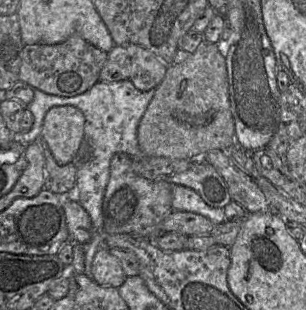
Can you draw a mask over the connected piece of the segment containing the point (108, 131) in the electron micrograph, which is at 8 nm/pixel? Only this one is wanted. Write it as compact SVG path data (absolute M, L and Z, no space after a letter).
M129 80L98 81L86 92L74 97L63 97L47 94L39 89L33 89L34 98L26 106L33 115L33 125L28 132L20 133L19 140L24 144L36 142L41 137L44 117L54 106L74 106L82 111L85 117L84 138L92 147L92 156L83 165L77 166L77 180L67 198L77 201L89 214L93 235L85 244L84 273L91 277L91 265L95 253L102 245L104 220L102 212L103 198L110 176L111 159L116 153L125 153L130 157L141 156L137 140L137 128L149 103L154 97L155 89L140 91Z

